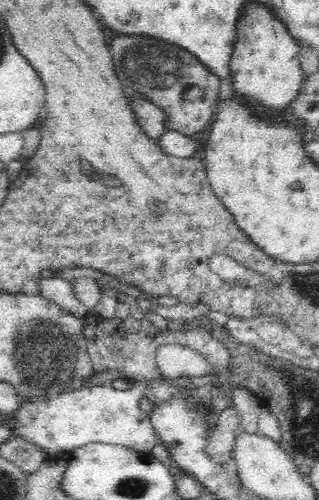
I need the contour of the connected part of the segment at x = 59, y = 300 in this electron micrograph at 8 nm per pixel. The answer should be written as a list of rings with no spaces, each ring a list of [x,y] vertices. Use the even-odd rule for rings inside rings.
[[[41,277],[39,286],[40,296],[54,301],[56,305],[61,306],[62,309],[71,315],[81,319],[92,315],[91,309],[84,306],[73,294],[71,282],[57,277],[51,279],[44,279]]]

